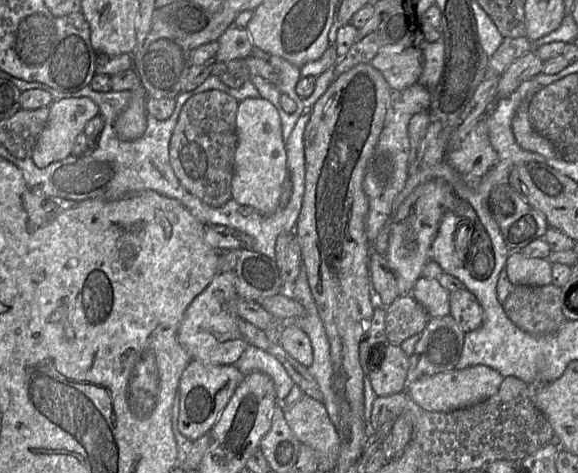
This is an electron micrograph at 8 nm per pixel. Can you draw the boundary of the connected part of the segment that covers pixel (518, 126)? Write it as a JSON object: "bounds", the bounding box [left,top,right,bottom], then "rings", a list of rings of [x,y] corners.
{"bounds":[512,99,562,159],"rings":[[[530,99],[524,100],[513,117],[512,131],[516,142],[522,149],[538,153],[547,159],[562,159],[553,144],[537,133],[531,125],[530,101]]]}

